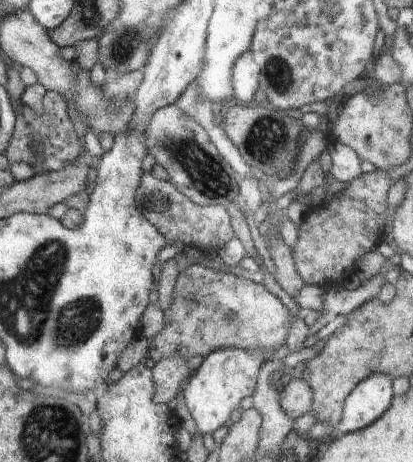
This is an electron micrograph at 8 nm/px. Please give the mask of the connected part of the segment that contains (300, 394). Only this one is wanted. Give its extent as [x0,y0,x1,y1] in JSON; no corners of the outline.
[280,378,312,419]

